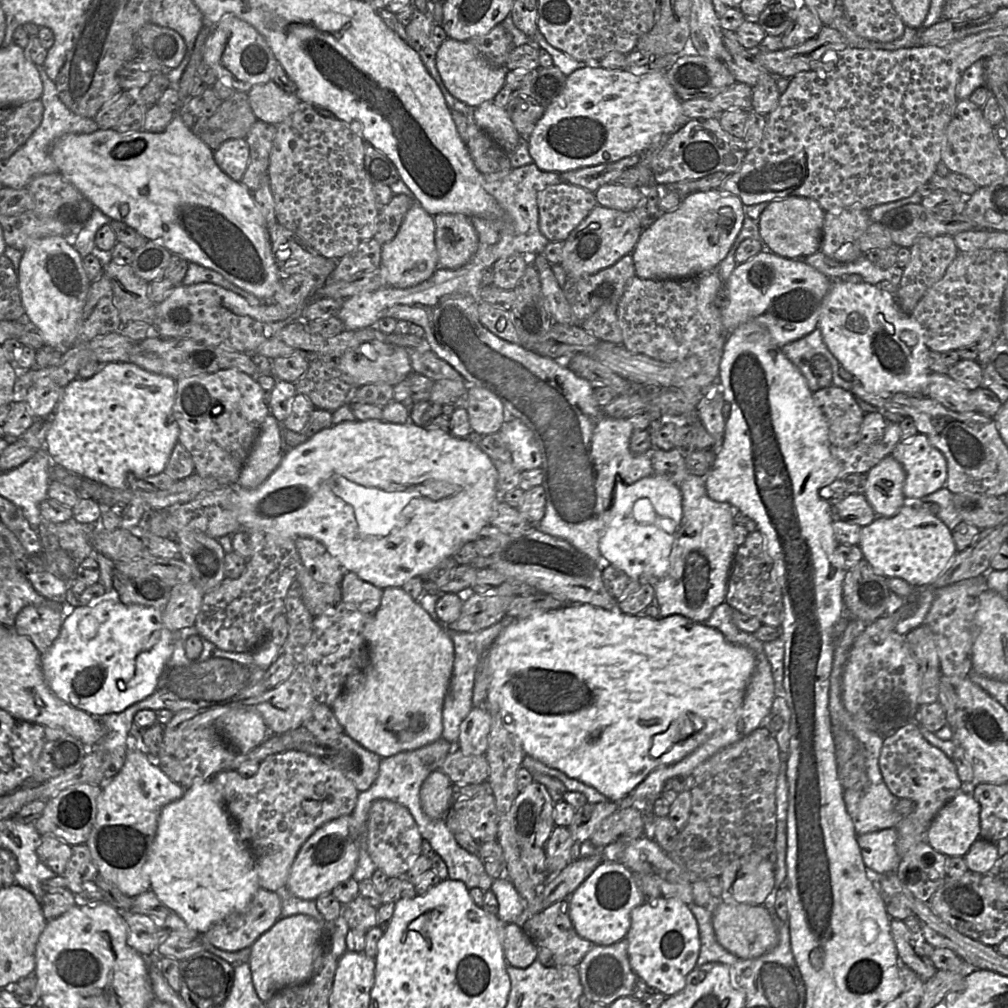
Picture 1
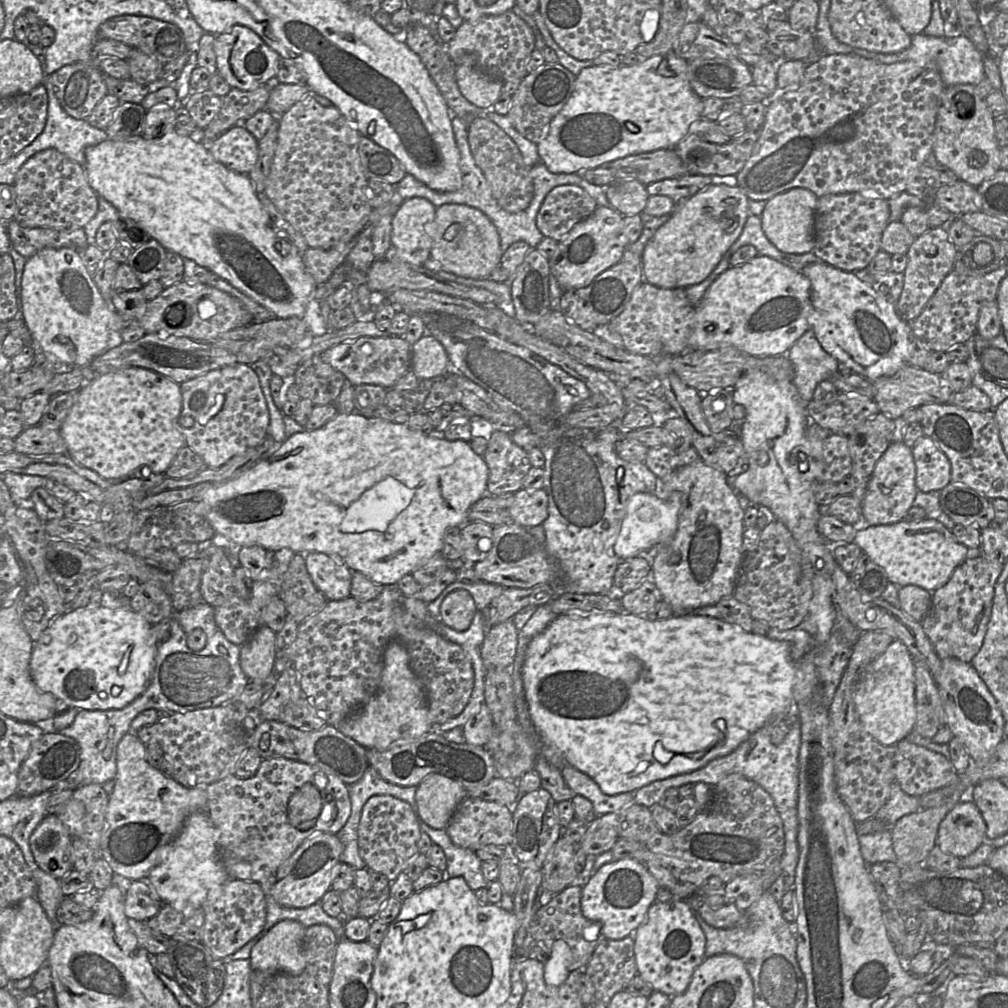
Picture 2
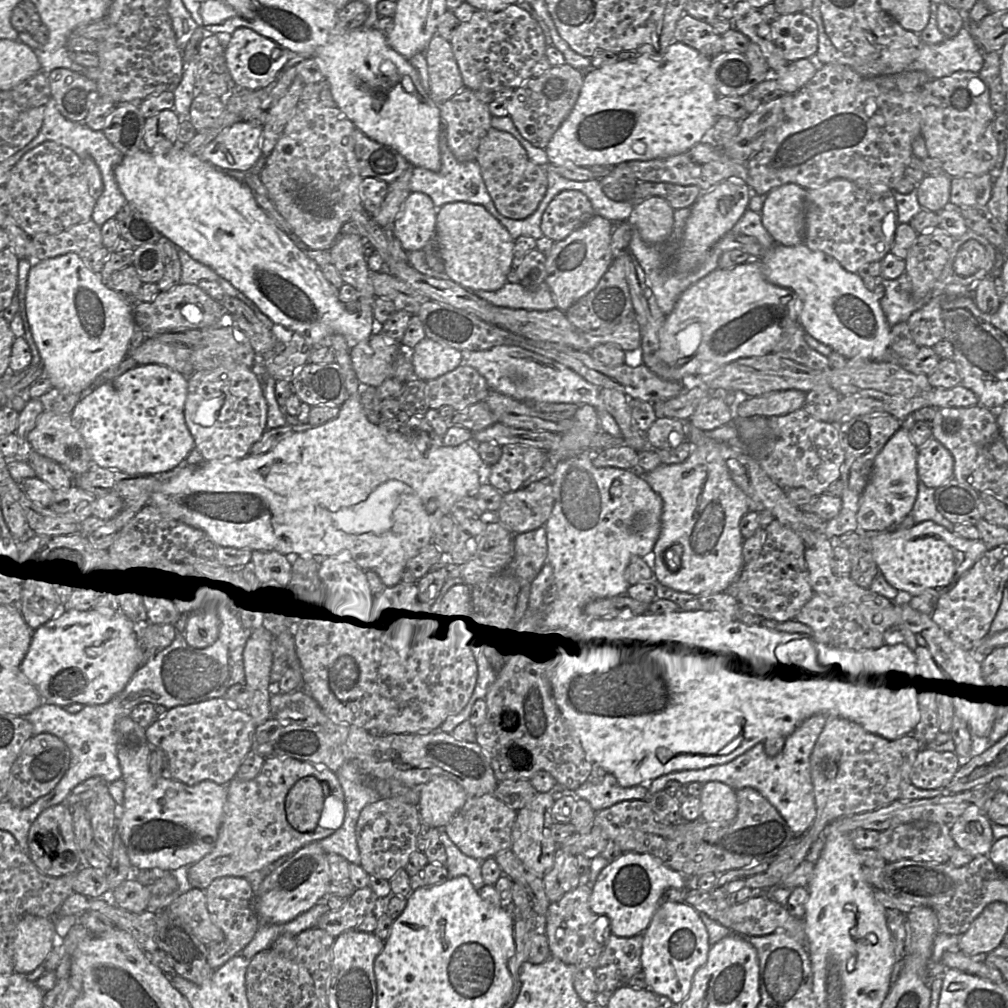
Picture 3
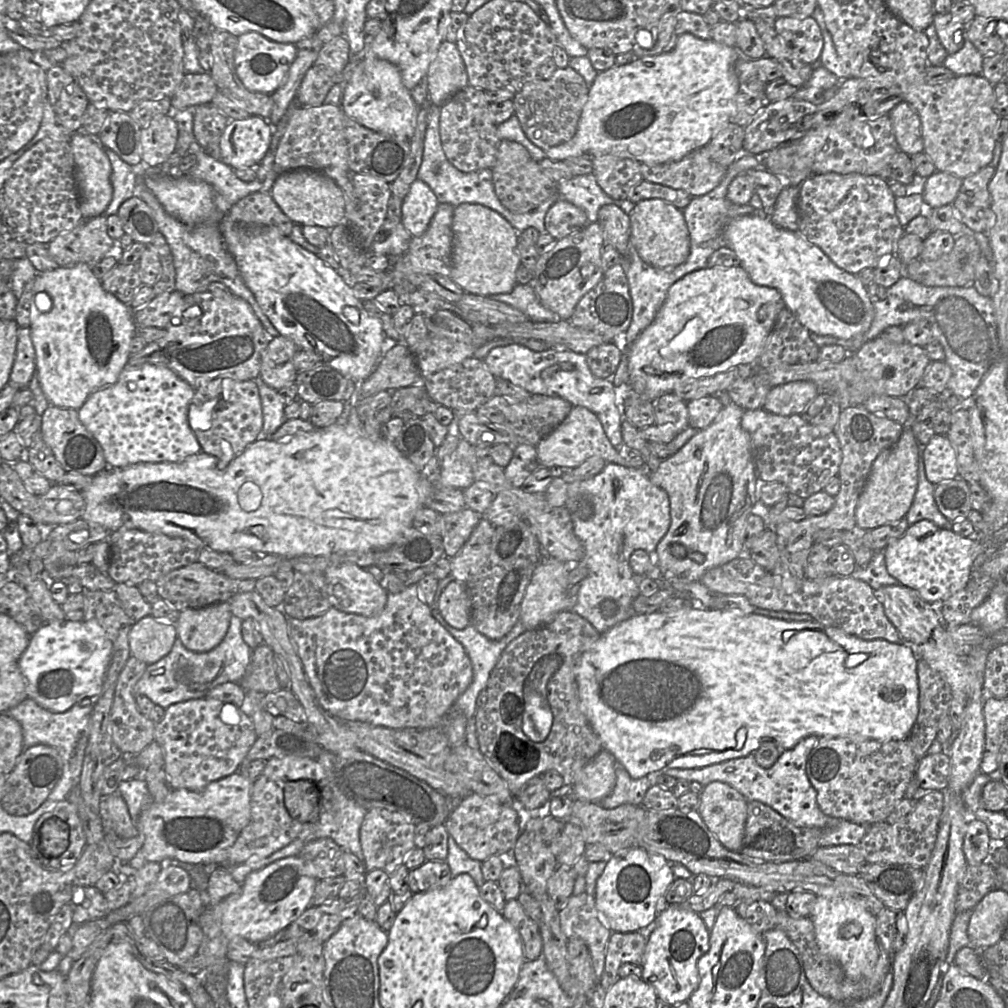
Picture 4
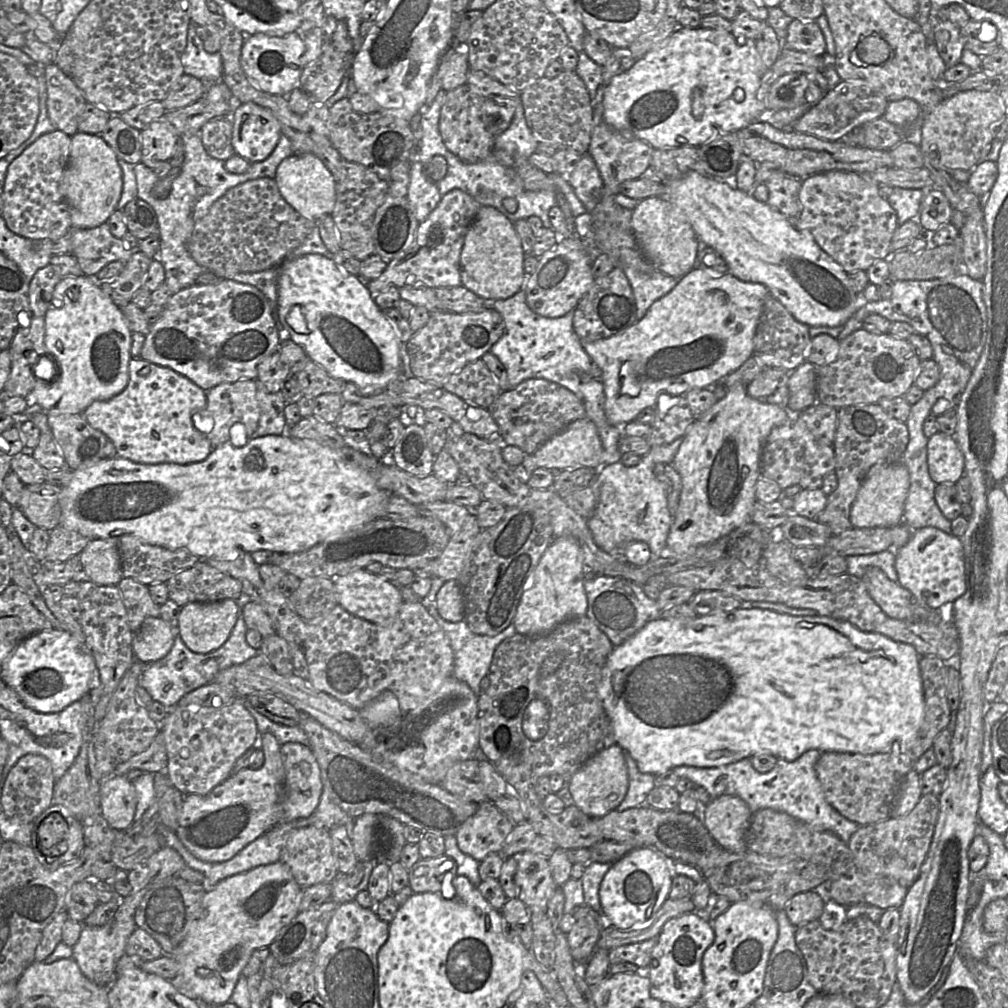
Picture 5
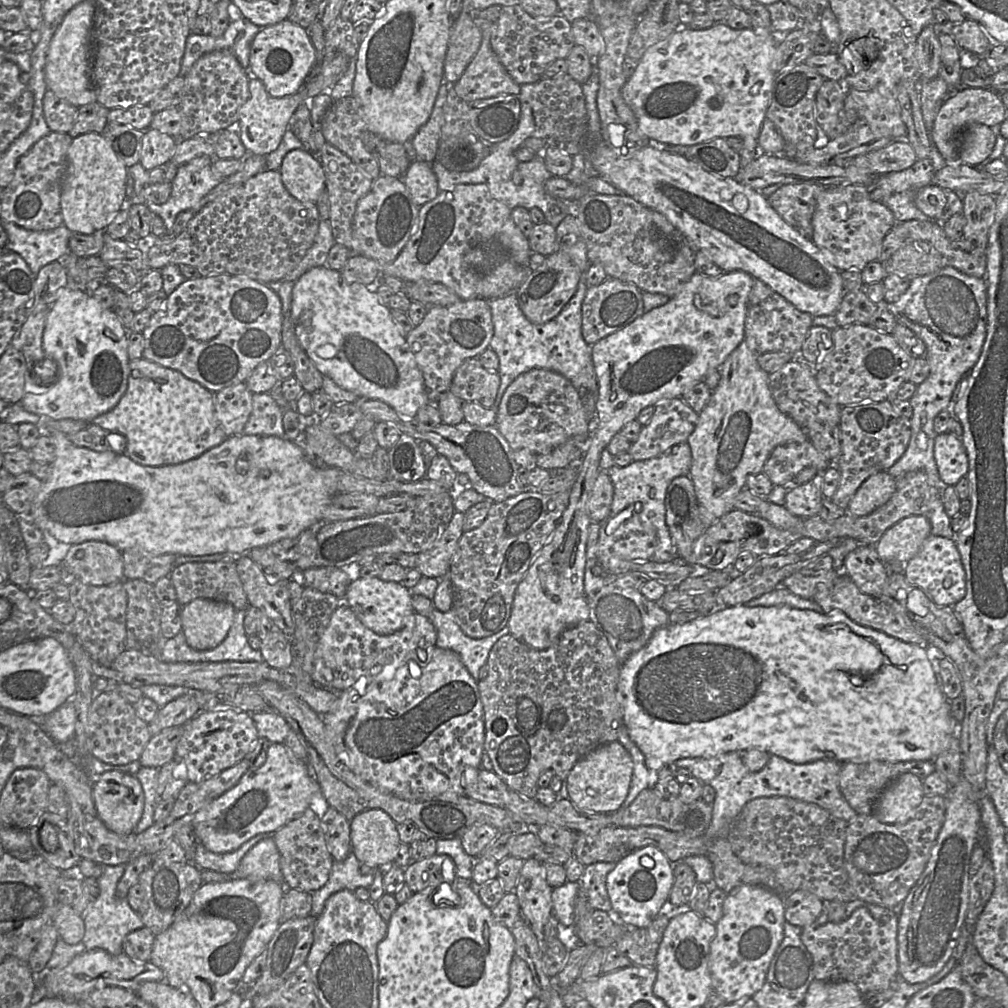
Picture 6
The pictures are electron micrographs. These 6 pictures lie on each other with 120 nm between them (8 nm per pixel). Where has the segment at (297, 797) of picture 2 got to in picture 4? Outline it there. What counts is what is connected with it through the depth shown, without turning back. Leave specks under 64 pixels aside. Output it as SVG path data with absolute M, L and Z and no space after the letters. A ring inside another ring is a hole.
M310 780L287 782L284 804L289 815L300 823L316 822L319 814L320 792Z

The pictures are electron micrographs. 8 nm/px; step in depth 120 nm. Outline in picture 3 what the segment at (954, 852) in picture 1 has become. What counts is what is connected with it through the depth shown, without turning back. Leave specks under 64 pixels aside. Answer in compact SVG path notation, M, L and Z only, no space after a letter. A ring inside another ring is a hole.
M968 808L950 825L950 835L959 849L974 857L988 856L992 846L993 832L990 819L981 809Z

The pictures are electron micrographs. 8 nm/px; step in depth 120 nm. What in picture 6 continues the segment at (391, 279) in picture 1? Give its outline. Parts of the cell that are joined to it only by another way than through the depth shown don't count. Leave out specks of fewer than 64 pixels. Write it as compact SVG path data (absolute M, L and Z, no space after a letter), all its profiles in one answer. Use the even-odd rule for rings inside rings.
M419 159L410 162L403 175L403 181L412 201L418 207L436 198L440 192L431 164Z

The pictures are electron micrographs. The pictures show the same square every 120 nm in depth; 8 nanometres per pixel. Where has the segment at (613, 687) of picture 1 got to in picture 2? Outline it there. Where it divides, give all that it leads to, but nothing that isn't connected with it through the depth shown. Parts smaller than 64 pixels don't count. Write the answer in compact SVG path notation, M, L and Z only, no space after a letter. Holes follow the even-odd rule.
M566 613L558 615L542 633L530 641L521 674L529 715L540 738L560 750L570 766L591 777L604 794L613 796L634 793L654 781L697 770L711 760L733 752L763 726L786 721L789 709L794 704L793 686L797 666L807 654L804 652L799 658L793 658L792 646L791 642L746 632L735 624L708 616L672 615L668 619L651 621L631 613Z

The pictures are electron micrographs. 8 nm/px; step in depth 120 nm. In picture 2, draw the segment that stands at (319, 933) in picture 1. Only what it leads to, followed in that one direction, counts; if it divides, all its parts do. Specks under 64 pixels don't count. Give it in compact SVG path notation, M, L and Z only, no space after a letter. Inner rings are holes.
M282 920L274 925L252 948L250 964L252 970L277 970L293 976L300 975L306 960L302 951L302 943L306 927L295 920Z

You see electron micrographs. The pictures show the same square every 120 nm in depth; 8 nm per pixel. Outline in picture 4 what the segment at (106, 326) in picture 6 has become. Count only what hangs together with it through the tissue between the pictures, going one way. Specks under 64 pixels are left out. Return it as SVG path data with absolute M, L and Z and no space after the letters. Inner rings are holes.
M84 263L38 272L34 295L39 292L47 293L52 301L51 308L42 312L33 297L29 310L41 389L51 406L79 410L91 394L113 385L127 365L131 340L138 333L135 310L104 290Z

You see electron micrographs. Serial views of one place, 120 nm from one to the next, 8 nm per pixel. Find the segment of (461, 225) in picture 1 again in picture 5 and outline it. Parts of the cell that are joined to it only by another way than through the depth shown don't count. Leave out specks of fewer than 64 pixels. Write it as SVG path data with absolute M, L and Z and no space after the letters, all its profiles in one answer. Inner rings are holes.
M481 205L466 232L460 254L461 285L486 301L507 299L523 289L525 255L513 223L496 208Z

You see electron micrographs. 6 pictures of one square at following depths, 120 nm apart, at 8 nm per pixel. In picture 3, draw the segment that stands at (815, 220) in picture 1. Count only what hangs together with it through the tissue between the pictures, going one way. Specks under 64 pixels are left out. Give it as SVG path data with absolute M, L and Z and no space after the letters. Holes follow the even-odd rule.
M793 183L771 190L760 212L762 223L776 244L795 246L803 242L806 189Z

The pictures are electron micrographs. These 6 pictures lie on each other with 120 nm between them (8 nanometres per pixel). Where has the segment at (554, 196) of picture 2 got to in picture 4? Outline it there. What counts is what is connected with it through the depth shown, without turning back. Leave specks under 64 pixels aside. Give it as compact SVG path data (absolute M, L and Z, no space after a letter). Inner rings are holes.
M559 200L553 204L545 216L545 228L555 240L569 236L588 225L586 213L573 203Z

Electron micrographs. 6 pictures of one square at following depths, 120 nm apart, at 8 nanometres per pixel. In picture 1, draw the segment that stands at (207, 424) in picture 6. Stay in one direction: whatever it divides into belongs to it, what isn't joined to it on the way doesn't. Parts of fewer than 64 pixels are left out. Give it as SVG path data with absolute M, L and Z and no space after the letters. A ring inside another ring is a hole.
M112 362L91 378L76 378L62 391L46 435L45 449L54 465L110 488L126 489L132 481L165 471L178 443L179 428L173 416L176 380L147 371L133 363Z

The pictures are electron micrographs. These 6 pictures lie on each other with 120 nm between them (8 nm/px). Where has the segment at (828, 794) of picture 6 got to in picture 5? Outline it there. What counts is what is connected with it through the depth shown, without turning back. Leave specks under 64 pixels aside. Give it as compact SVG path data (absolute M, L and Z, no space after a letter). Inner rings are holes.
M810 749L793 761L778 759L775 766L766 773L757 771L750 758L716 767L678 766L672 770L679 778L686 778L694 785L704 787L711 800L723 794L735 795L742 798L753 813L766 808L784 812L813 829L831 831L848 843L861 826L842 816L826 801L815 770L821 753Z

